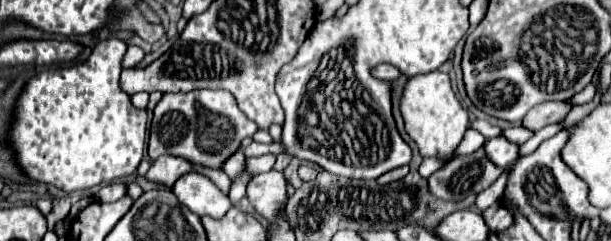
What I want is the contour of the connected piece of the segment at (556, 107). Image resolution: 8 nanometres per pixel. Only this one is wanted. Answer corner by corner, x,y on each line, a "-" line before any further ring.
545,102
545,104
537,104
535,108
531,108
525,118
523,118
523,126
531,132
541,130
547,124
555,124
559,120
563,120
569,112
569,104
565,102

